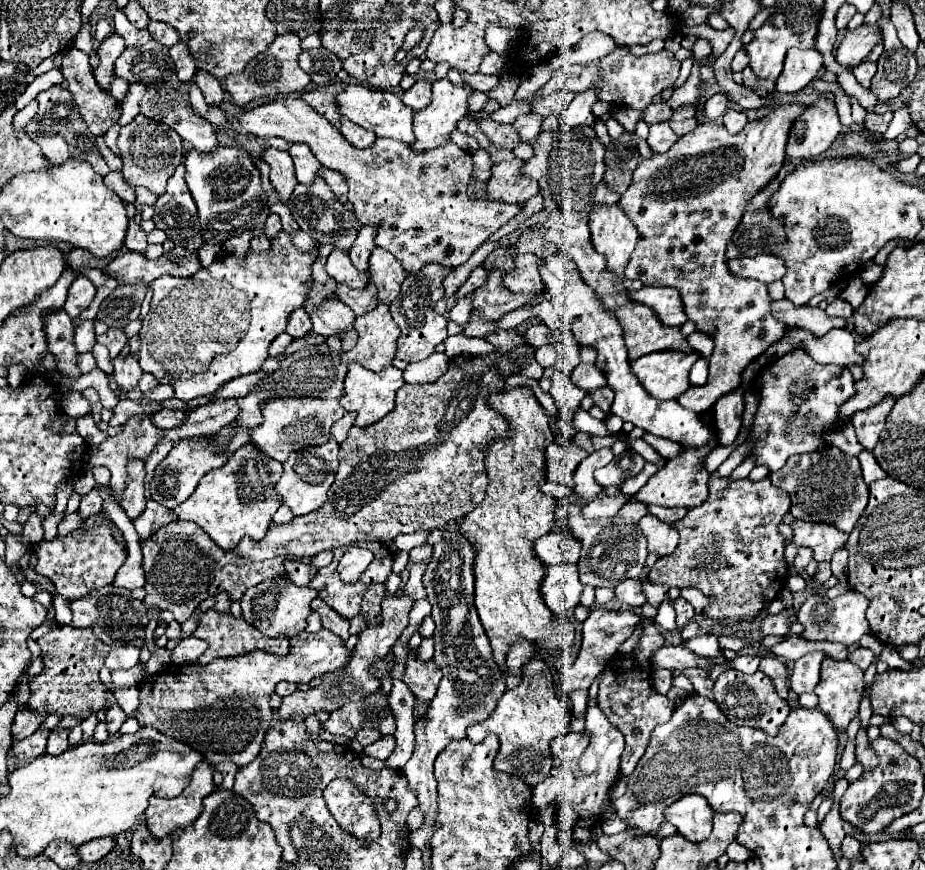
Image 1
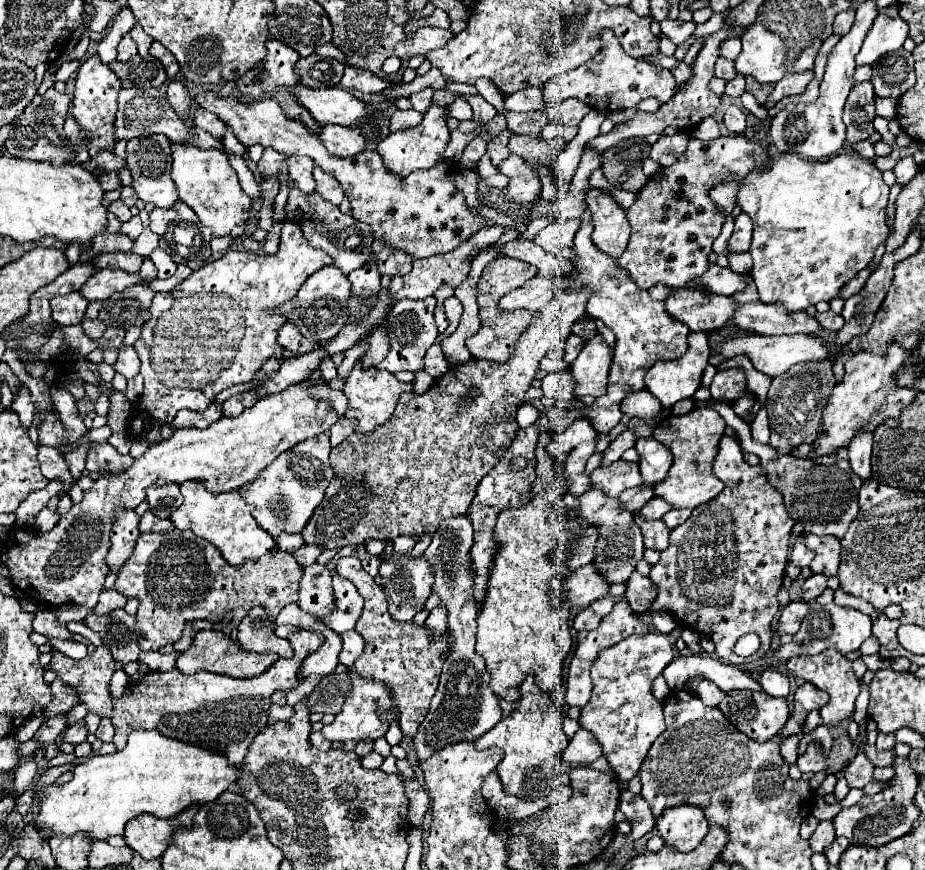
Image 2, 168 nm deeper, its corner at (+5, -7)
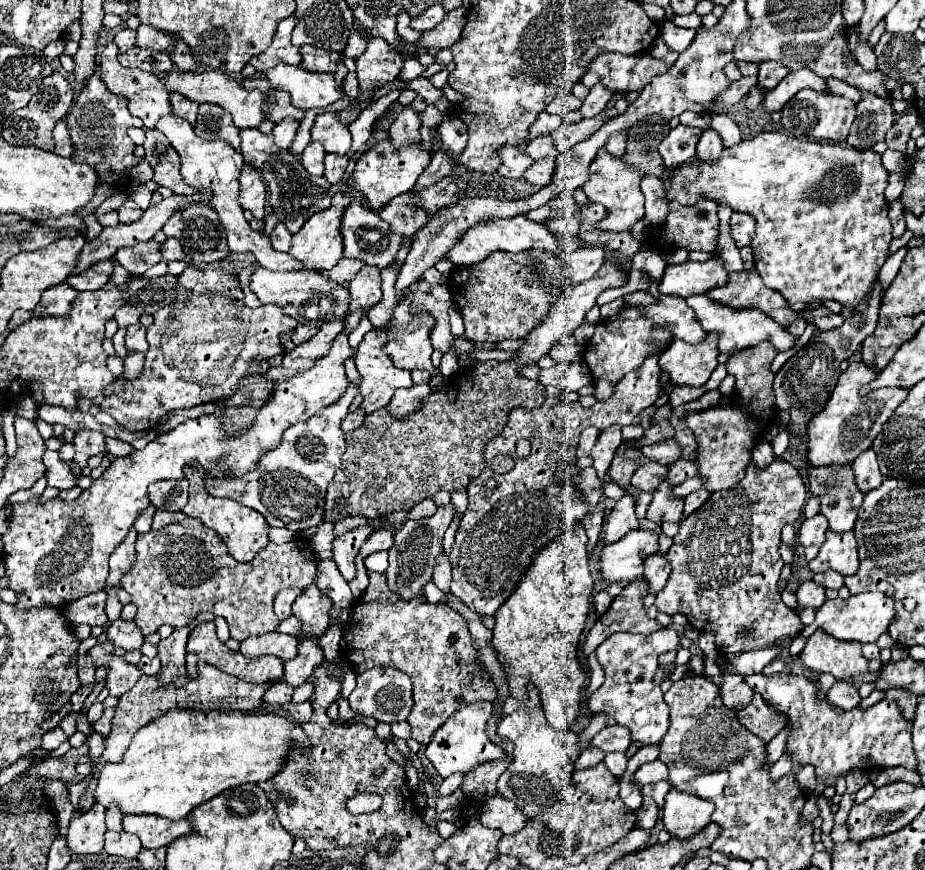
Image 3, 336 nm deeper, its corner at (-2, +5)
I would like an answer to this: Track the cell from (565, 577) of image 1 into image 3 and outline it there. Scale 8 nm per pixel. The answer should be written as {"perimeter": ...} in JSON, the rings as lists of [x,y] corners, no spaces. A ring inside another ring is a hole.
{"perimeter":[[[631,530],[621,540],[605,546],[599,556],[599,574],[605,582],[631,582],[643,576],[643,560],[657,552],[657,536]]]}

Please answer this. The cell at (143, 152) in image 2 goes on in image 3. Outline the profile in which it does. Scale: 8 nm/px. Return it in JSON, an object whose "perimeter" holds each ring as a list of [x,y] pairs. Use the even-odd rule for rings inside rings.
{"perimeter":[[[151,128],[145,134],[145,160],[153,168],[153,180],[157,180],[159,186],[171,188],[175,194],[191,196],[195,190],[187,186],[179,174],[179,154],[175,148],[171,148],[169,140],[157,128]]]}

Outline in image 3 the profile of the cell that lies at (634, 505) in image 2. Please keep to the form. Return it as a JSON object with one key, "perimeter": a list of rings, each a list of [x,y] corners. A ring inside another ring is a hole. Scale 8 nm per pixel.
{"perimeter":[[[677,460],[677,462],[669,464],[669,472],[667,472],[665,480],[671,482],[673,486],[677,486],[677,484],[681,484],[683,480],[687,480],[695,474],[697,474],[697,468],[695,468],[693,460]]]}

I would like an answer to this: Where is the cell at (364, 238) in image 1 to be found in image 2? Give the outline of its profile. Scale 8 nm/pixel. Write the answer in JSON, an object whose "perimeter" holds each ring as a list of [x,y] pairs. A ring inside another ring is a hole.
{"perimeter":[[[368,264],[364,268],[358,268],[348,274],[348,280],[352,284],[352,294],[366,300],[380,292],[380,272],[376,264]]]}

